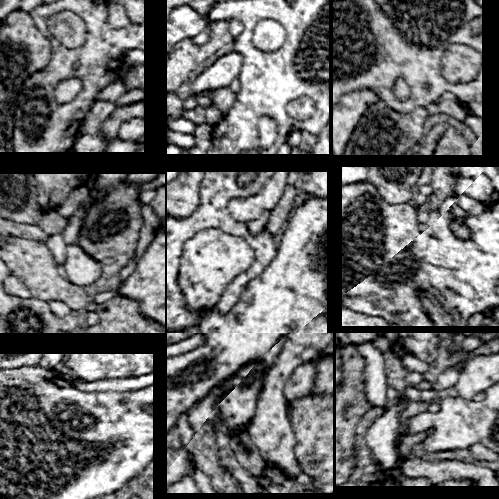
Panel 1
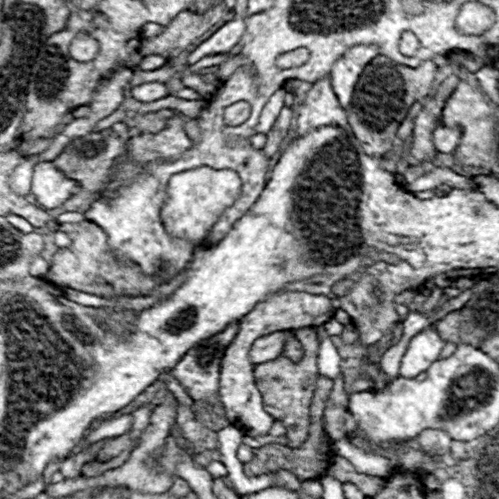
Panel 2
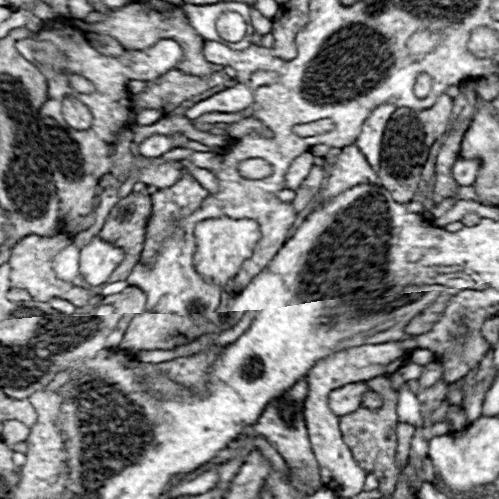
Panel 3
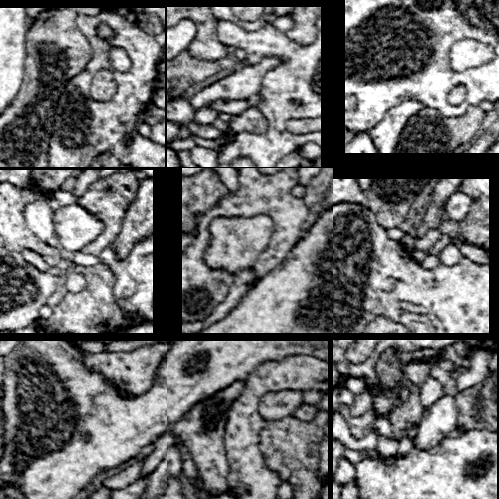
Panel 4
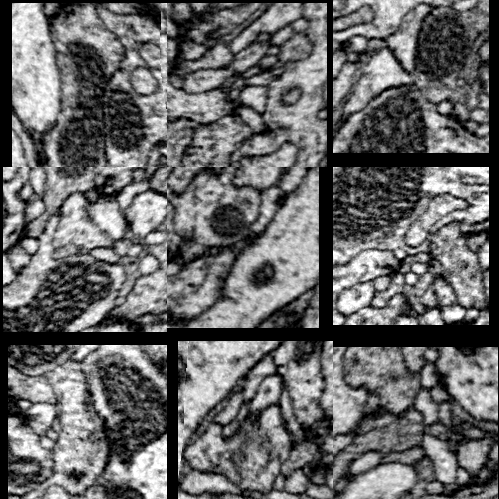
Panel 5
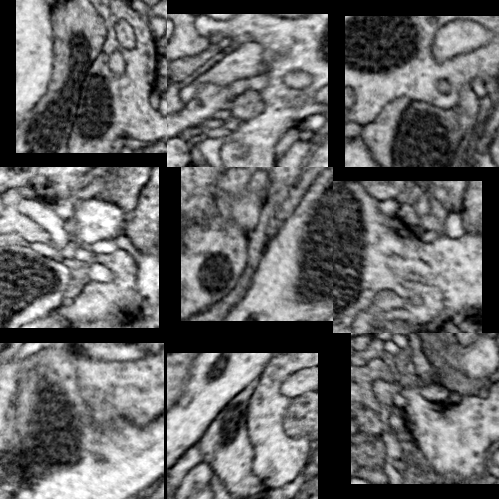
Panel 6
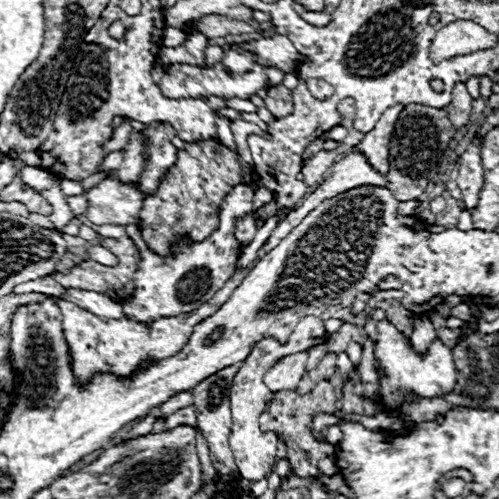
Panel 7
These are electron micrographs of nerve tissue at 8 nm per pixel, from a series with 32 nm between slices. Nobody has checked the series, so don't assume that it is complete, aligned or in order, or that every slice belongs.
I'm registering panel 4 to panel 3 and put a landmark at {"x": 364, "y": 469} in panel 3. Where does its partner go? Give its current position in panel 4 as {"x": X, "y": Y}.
{"x": 278, "y": 480}

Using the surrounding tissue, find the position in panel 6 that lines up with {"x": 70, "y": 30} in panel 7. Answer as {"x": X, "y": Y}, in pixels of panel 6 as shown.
{"x": 76, "y": 63}

